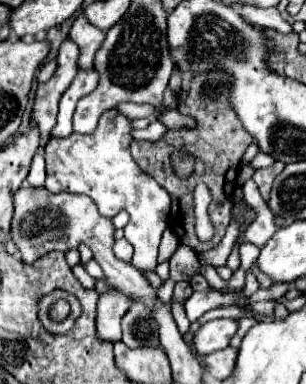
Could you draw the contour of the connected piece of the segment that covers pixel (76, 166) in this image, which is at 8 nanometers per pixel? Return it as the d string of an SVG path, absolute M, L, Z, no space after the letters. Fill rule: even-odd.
M106 110L100 116L98 128L92 134L70 134L68 138L48 142L44 150L46 158L46 188L50 192L76 192L90 196L100 214L112 218L120 210L130 214L124 229L124 237L136 250L132 256L132 266L140 272L154 272L158 246L162 232L169 227L171 198L160 184L134 162L128 140L130 140L130 120L116 110Z

